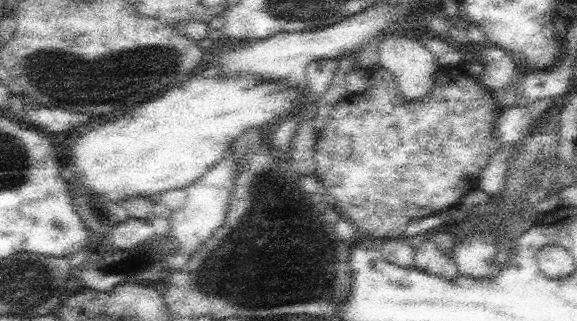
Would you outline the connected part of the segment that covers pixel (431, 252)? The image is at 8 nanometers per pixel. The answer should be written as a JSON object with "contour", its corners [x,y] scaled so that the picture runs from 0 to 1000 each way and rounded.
{"contour":[[[726,748],[719,766],[719,822],[716,835],[733,854],[764,860],[771,872],[789,872],[795,860],[792,829],[782,804],[775,804],[750,748]]]}

